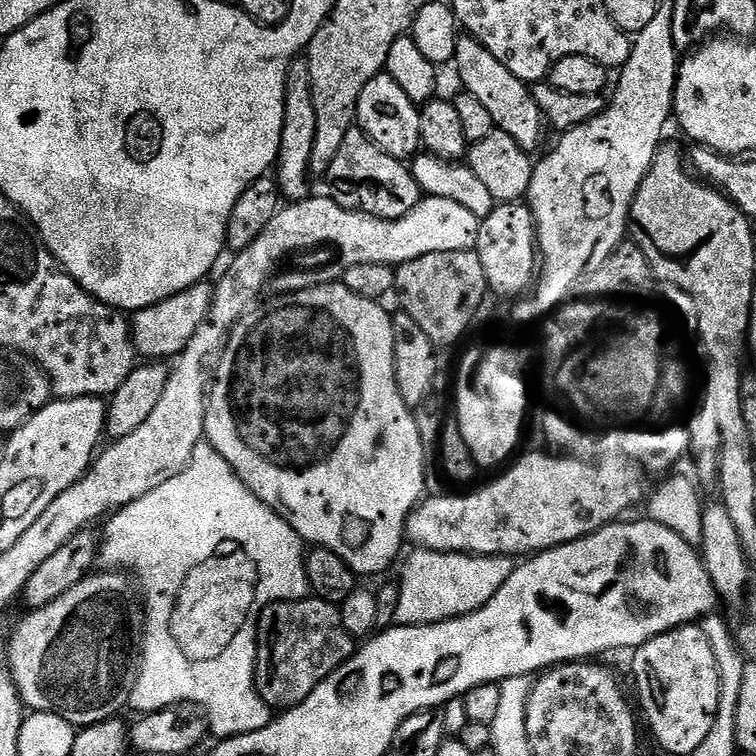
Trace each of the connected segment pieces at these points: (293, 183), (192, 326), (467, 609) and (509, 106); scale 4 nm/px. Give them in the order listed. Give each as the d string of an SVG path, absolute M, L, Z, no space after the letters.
M297 58L293 60L290 70L286 74L280 159L274 165L276 187L280 189L281 197L285 201L306 200L310 195L310 189L308 189L308 180L310 181L308 166L310 164L310 150L314 144L315 129L316 119L314 118L314 102L312 101L308 61L304 58Z
M201 282L166 298L157 304L151 304L131 313L132 345L136 347L137 357L148 362L164 362L180 355L180 351L194 338L194 330L202 324L210 310L213 285Z
M422 548L413 553L404 564L404 573L398 577L400 597L395 623L400 626L441 624L444 620L465 616L486 606L486 602L490 602L490 598L494 598L494 594L502 590L514 567L513 561L506 556L469 556L463 552L431 552L429 548Z
M467 34L456 37L455 64L456 72L460 75L459 87L474 94L474 98L479 98L486 105L486 111L490 118L494 118L499 131L510 134L510 138L514 138L514 142L518 142L518 146L526 150L539 146L540 139L544 136L544 128L546 129L546 121L538 110L538 104L534 102L529 85L514 78L514 74L510 74L510 70L506 70L506 66L502 66L502 62L498 62L498 58L494 58L494 54L486 50L486 46L482 46Z

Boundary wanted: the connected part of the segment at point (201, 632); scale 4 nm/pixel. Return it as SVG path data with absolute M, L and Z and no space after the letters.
M202 442L198 446L194 446L194 454L188 459L188 465L186 465L186 467L184 467L177 476L170 478L166 482L162 482L162 486L158 486L154 490L150 490L150 494L146 494L142 498L138 498L134 502L130 502L125 508L113 511L111 515L107 517L107 520L108 525L105 526L104 532L102 531L100 551L98 553L99 563L103 565L105 569L123 570L125 573L131 574L134 577L135 583L138 585L139 591L142 593L142 636L144 632L144 644L142 640L142 655L138 660L136 679L132 681L132 695L130 697L131 707L136 707L138 710L137 713L147 714L150 712L157 712L163 708L168 708L172 704L194 704L197 708L203 711L208 722L208 731L213 737L216 735L216 738L241 736L242 734L250 734L254 730L262 730L262 726L266 726L271 720L273 720L274 712L273 709L269 708L266 702L262 702L262 698L256 689L256 621L260 619L260 612L265 606L267 606L267 604L278 604L282 600L303 600L309 595L310 589L308 586L308 575L306 574L306 566L304 565L306 559L305 541L301 540L300 537L297 536L296 531L286 523L282 516L278 515L273 508L267 508L267 506L265 506L265 504L262 503L242 481L240 481L238 474L234 474L232 467L214 450L214 446L207 442Z

